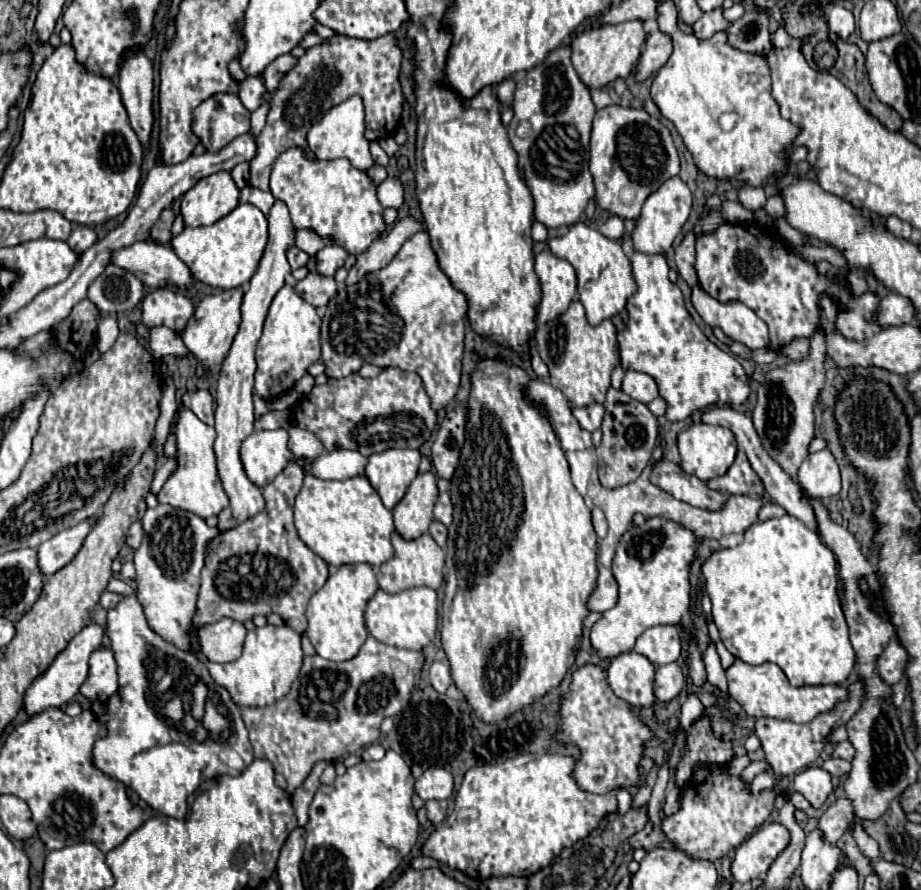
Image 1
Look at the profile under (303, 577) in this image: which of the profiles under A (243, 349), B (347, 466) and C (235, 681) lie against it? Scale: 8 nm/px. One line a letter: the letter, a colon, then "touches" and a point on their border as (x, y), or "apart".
A: touches (250, 517)
B: touches (299, 465)
C: touches (292, 629)

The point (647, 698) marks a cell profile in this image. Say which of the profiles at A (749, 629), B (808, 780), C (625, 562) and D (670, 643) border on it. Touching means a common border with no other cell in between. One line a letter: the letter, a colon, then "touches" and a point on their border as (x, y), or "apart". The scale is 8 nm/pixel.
A: apart
B: apart
C: touches (619, 654)
D: touches (645, 657)

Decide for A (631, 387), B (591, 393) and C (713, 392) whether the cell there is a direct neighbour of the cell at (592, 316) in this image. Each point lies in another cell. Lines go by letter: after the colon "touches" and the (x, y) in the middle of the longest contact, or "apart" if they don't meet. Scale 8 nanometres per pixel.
A: apart
B: touches (585, 314)
C: touches (633, 281)

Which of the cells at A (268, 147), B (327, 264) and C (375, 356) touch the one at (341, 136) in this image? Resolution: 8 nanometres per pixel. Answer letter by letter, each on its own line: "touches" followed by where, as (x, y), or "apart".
A: touches (333, 108)
B: apart
C: apart

